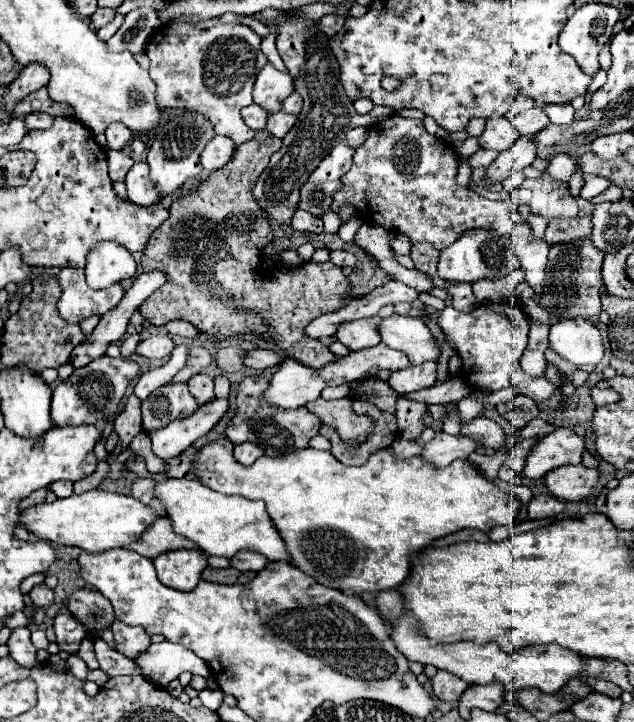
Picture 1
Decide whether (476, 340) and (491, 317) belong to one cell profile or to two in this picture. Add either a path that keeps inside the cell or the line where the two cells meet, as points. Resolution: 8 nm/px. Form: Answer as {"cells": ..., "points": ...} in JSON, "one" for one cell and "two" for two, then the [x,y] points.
{"cells":"one","points":[[478,341],[494,340]]}

